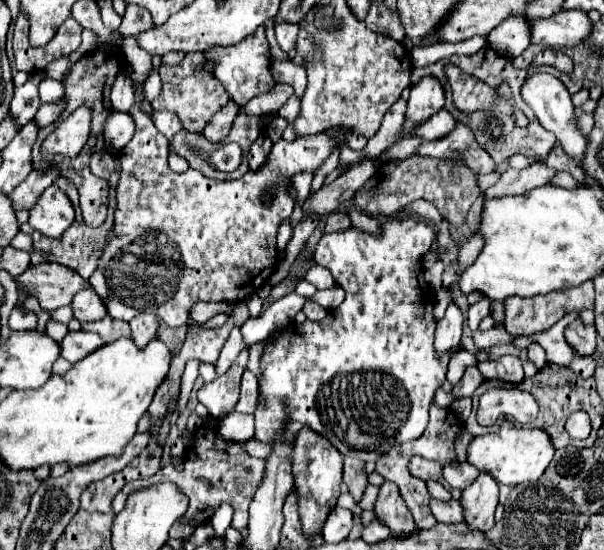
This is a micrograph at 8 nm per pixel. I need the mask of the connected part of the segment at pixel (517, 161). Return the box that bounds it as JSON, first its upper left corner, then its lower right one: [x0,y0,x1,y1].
[508,154,542,169]

